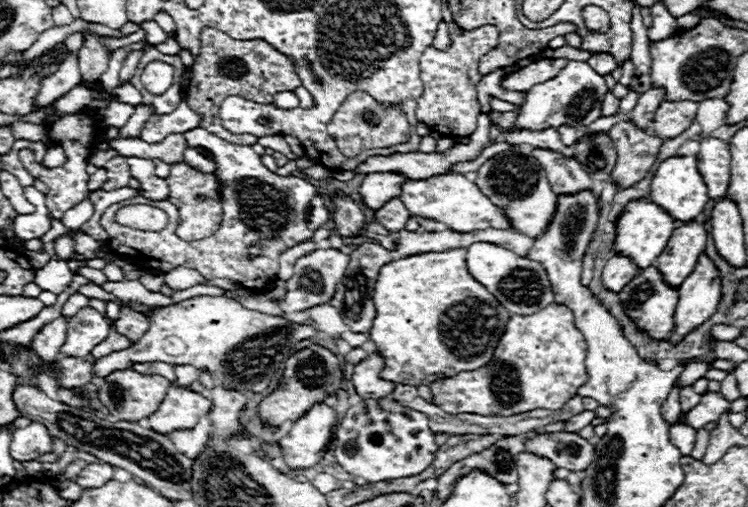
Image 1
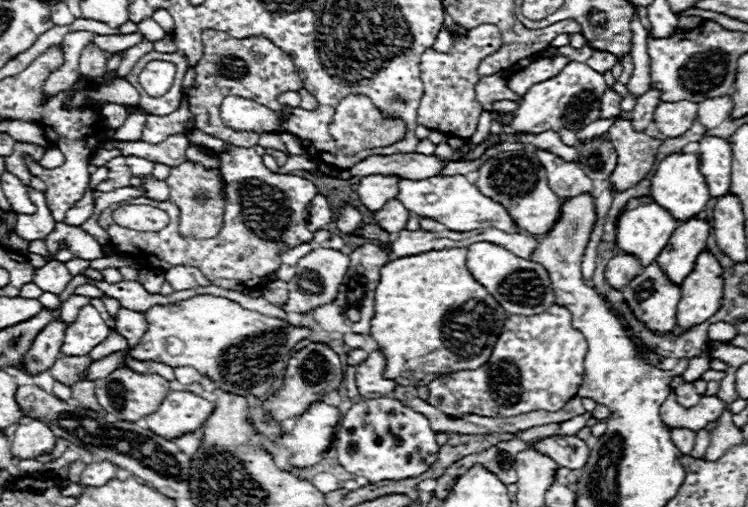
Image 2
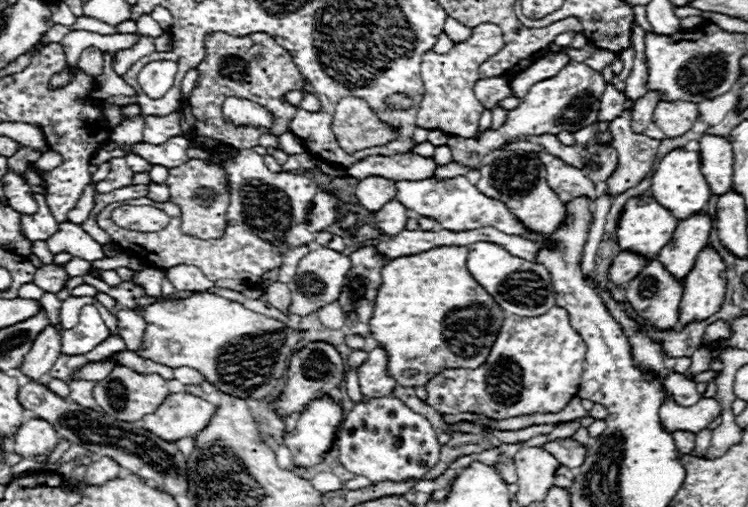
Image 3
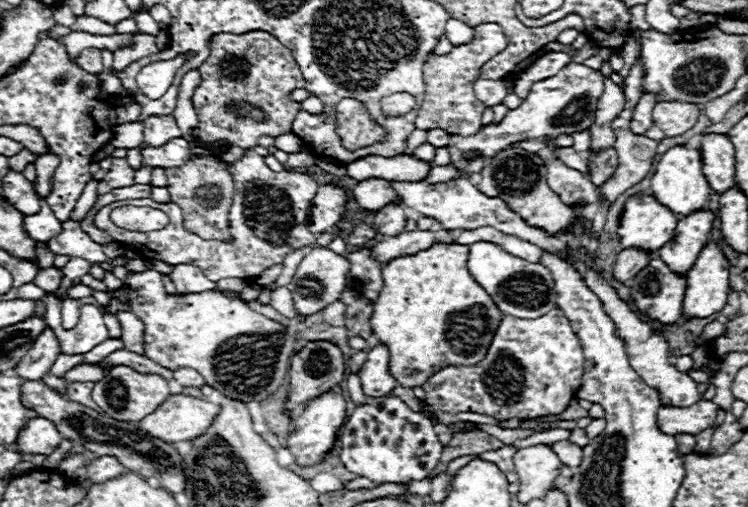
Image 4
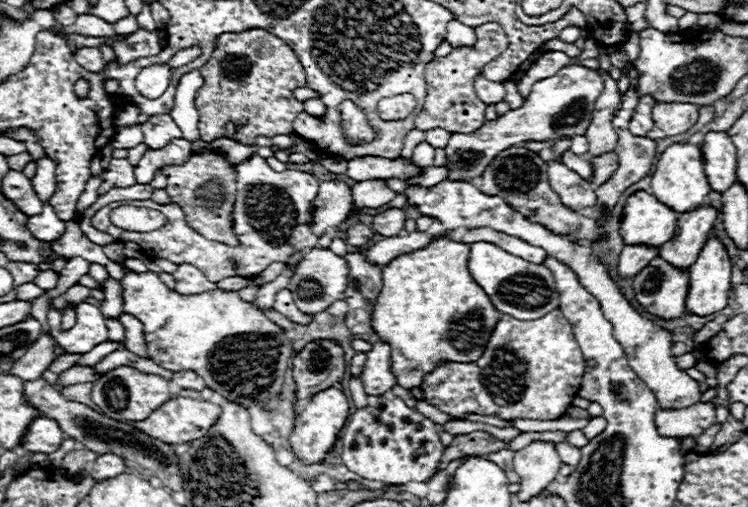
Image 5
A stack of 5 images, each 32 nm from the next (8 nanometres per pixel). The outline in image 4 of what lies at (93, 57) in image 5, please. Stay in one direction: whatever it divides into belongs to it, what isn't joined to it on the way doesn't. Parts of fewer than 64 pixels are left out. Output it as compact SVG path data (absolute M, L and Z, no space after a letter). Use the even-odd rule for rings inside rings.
M86 48L76 58L76 64L88 74L100 74L102 72L102 52L98 48Z

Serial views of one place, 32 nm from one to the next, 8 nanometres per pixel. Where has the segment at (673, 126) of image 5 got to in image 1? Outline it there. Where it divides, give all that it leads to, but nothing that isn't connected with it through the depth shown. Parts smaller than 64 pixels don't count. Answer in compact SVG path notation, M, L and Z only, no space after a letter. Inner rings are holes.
M684 100L684 102L662 102L654 114L654 128L660 138L674 138L682 134L694 118L696 118L698 102Z

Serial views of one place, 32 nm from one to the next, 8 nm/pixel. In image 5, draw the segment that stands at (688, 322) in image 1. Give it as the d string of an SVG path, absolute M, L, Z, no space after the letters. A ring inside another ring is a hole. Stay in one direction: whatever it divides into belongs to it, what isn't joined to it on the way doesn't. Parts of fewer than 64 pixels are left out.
M710 238L706 246L702 248L698 260L690 266L690 288L688 288L688 298L686 298L686 312L696 314L696 316L708 316L726 308L728 296L732 290L730 274L732 274L732 264L724 246L720 244L720 240Z

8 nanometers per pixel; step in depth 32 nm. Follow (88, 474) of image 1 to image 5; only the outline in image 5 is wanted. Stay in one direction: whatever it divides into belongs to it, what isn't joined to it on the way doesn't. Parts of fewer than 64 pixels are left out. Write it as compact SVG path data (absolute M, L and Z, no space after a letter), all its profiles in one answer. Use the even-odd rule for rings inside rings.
M104 454L104 456L98 456L90 468L90 476L96 480L96 482L102 482L102 480L108 480L116 474L122 474L126 470L122 458L116 458L114 454Z

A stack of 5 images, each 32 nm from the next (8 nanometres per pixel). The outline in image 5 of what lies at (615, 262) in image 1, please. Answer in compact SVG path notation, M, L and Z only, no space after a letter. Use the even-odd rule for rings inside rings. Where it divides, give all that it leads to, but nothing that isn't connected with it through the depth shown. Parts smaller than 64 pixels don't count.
M624 246L624 250L618 256L616 272L620 278L632 278L636 276L652 258L658 256L658 250L644 250L644 246Z

